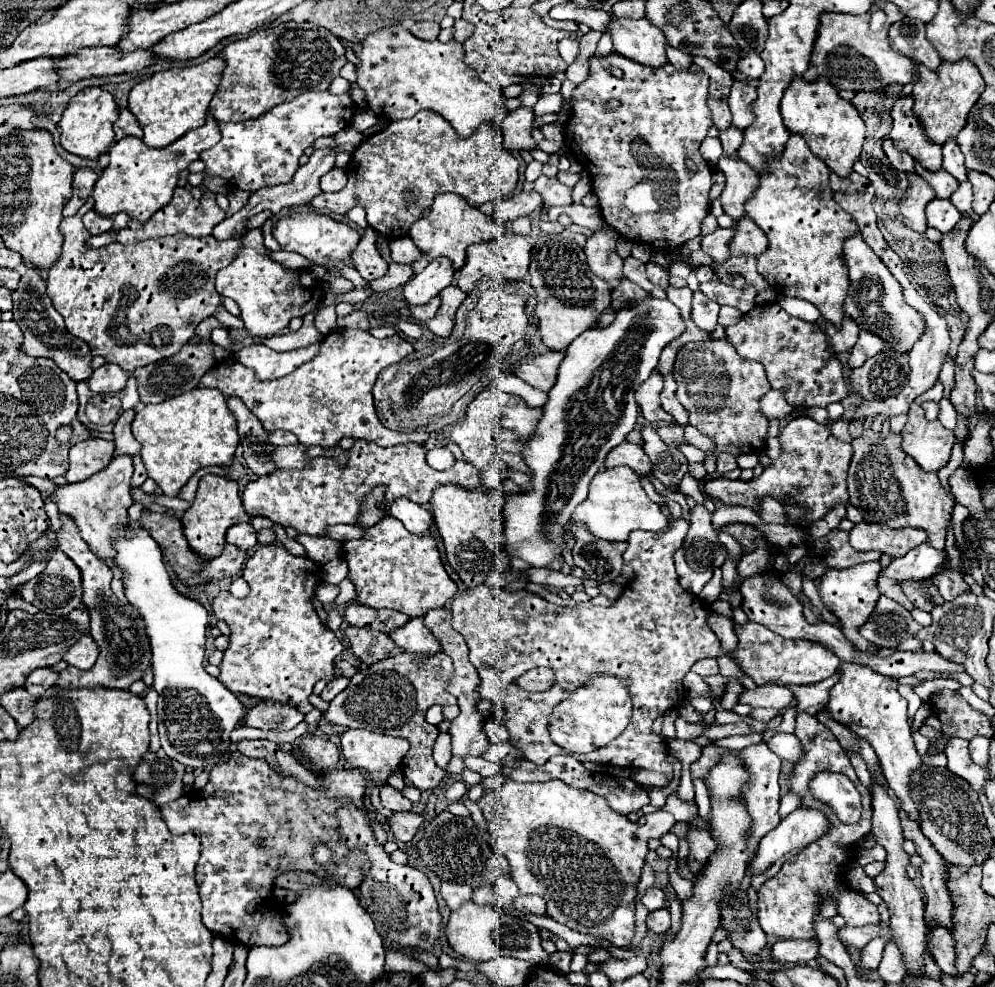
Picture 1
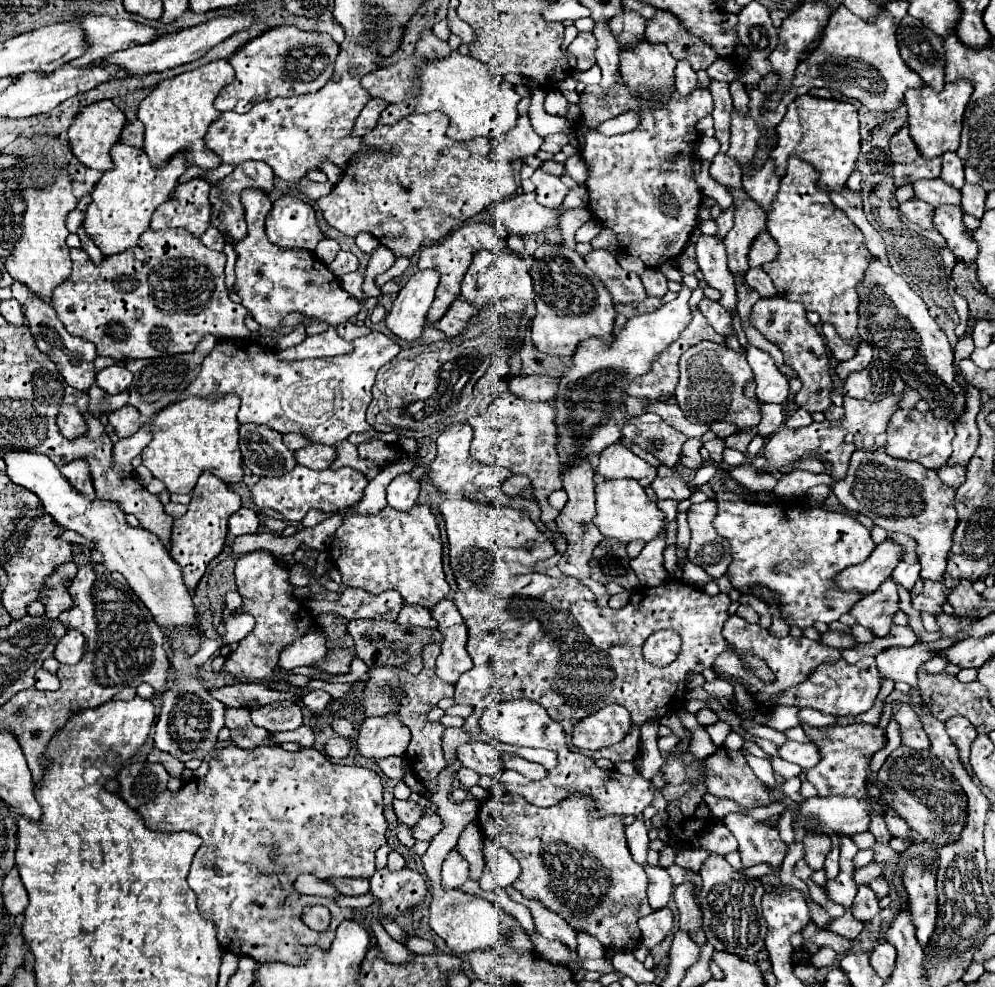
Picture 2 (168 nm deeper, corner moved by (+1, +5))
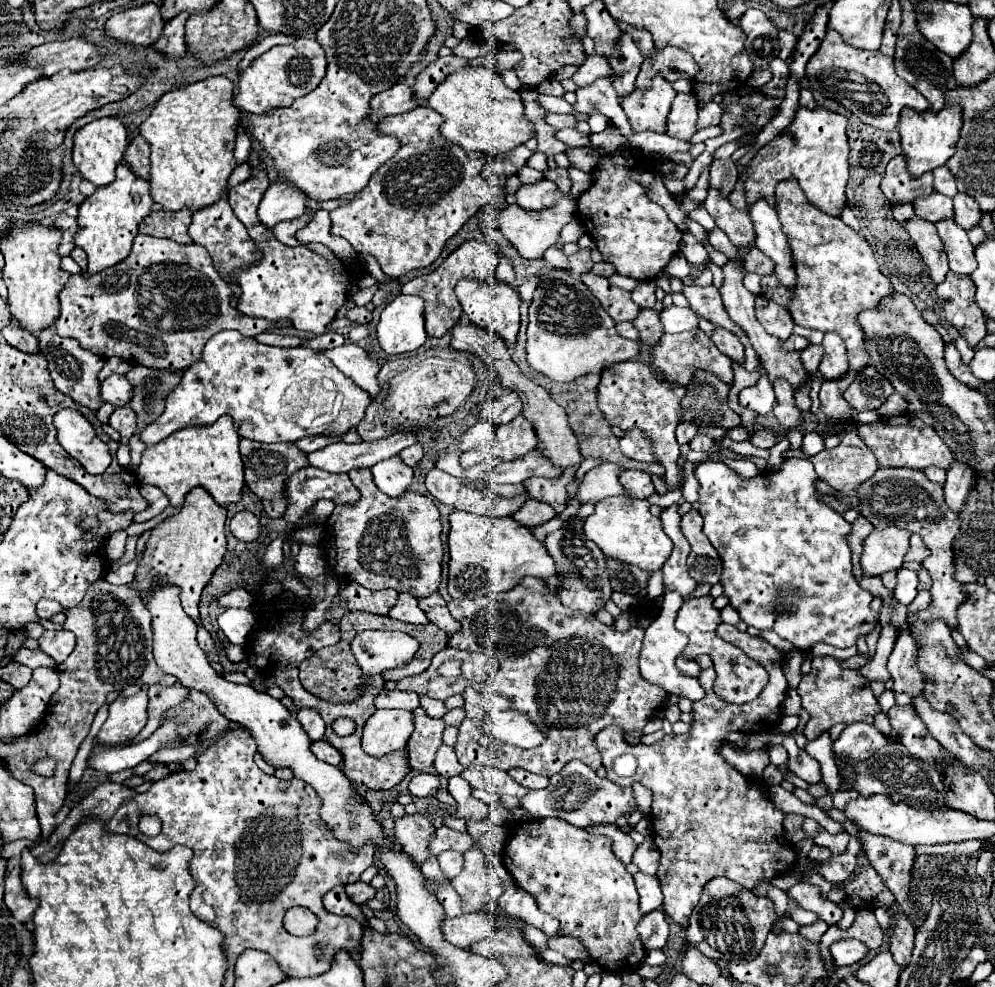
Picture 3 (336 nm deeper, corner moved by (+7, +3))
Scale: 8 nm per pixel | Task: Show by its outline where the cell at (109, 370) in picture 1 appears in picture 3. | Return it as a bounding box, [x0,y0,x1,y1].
[100,374,132,406]

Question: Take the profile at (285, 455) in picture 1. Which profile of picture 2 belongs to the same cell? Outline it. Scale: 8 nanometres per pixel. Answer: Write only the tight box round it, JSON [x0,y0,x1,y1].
[296,444,338,470]

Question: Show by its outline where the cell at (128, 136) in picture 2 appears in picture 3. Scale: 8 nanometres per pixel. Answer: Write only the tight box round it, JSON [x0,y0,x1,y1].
[124,136,150,180]

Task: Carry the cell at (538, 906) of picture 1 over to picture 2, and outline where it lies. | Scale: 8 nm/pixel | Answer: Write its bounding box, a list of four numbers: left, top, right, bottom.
[510,894,576,950]

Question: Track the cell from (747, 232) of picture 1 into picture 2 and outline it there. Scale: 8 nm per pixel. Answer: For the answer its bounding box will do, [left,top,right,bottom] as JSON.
[748,232,778,268]

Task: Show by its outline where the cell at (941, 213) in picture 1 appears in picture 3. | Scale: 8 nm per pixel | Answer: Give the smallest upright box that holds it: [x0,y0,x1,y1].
[936,218,976,276]

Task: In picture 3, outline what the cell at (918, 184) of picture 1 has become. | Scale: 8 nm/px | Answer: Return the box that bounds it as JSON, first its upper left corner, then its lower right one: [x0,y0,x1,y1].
[902,216,948,284]

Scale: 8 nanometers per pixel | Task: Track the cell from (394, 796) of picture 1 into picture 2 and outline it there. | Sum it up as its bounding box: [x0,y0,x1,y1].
[394,800,422,828]

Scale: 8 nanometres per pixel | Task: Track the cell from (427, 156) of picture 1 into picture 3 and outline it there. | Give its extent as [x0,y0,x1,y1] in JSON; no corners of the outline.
[330,106,498,278]

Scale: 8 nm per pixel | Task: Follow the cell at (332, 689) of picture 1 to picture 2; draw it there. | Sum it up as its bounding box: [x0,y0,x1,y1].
[302,690,330,716]

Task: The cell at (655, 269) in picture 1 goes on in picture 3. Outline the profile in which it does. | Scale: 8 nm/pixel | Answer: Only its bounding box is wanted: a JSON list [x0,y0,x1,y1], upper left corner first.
[632,280,656,308]

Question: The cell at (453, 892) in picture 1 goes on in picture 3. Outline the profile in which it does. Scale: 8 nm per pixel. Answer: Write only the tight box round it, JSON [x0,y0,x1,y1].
[438,850,464,880]

